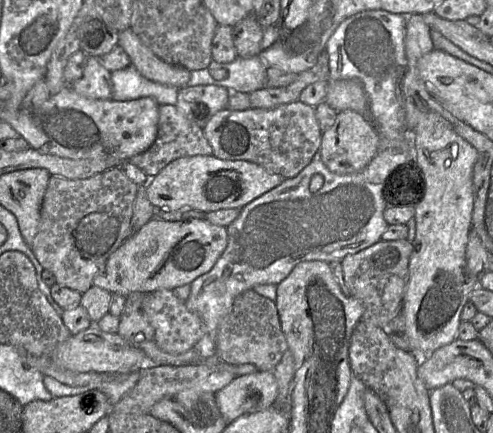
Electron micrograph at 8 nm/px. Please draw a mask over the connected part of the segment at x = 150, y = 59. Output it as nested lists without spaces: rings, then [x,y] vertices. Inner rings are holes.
[[[131,28],[119,32],[118,39],[118,45],[124,49],[131,60],[131,64],[143,77],[177,89],[188,86],[191,71],[161,60]]]

